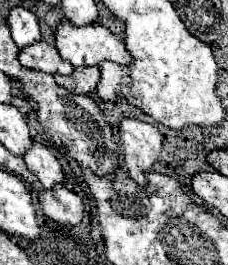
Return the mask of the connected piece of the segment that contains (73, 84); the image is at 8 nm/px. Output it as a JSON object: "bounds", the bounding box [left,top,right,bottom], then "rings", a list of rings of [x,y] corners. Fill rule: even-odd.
{"bounds":[53,67,99,95],"rings":[[[77,67],[77,69],[73,69],[71,75],[59,75],[57,73],[53,77],[55,77],[55,83],[69,89],[71,93],[87,95],[87,93],[95,91],[95,87],[97,87],[99,67]]]}

